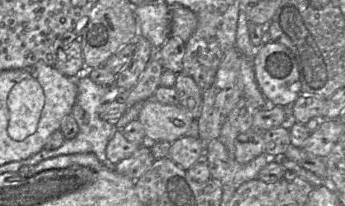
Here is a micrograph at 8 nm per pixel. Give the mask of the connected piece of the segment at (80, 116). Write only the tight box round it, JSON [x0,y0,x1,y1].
[22,77,120,168]

